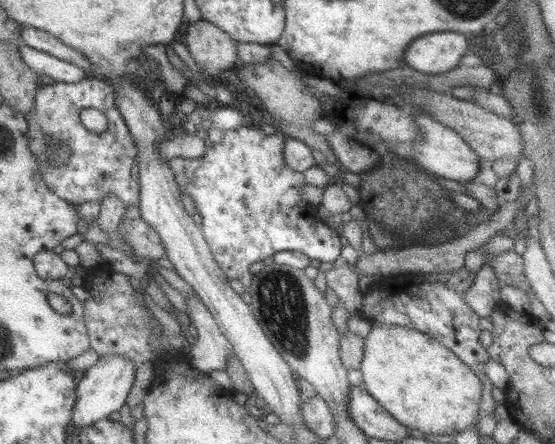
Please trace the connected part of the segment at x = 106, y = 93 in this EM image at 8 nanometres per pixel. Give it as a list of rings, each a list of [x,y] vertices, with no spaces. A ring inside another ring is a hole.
[[[90,75],[76,83],[55,81],[51,85],[40,85],[36,92],[35,109],[29,115],[26,115],[26,119],[30,127],[29,148],[37,159],[46,185],[58,197],[74,205],[90,200],[101,203],[108,194],[114,194],[121,199],[121,202],[125,203],[126,207],[132,204],[139,205],[140,184],[132,178],[132,165],[134,165],[137,149],[125,119],[115,105],[114,88],[106,79]],[[87,107],[99,109],[104,115],[107,115],[108,127],[104,133],[94,133],[86,129],[86,126],[81,122],[81,111]],[[46,137],[56,139],[56,142],[62,140],[71,147],[71,158],[67,160],[66,164],[53,165],[49,162],[49,150],[45,149]]]

